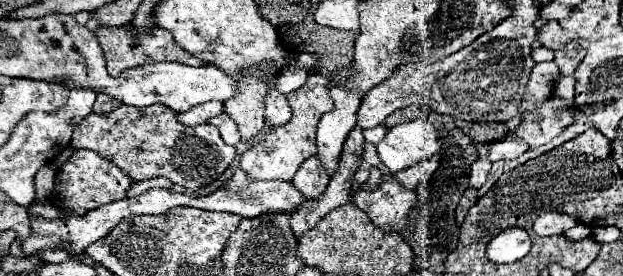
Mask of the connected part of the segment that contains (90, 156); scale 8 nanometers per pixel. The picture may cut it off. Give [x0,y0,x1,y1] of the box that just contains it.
[49,149,135,219]

